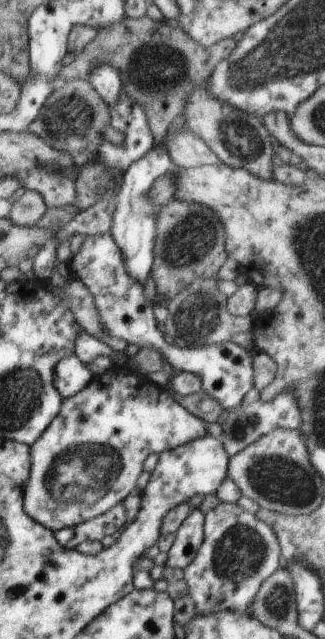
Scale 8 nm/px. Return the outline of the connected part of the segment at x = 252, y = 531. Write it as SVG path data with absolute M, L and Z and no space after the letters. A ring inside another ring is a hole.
M221 503L205 515L204 536L196 557L184 568L184 580L188 585L188 595L192 598L196 613L206 616L220 610L232 610L240 614L250 614L254 598L260 590L262 582L270 578L283 563L282 548L276 532L268 526L268 522L250 514L237 503Z

